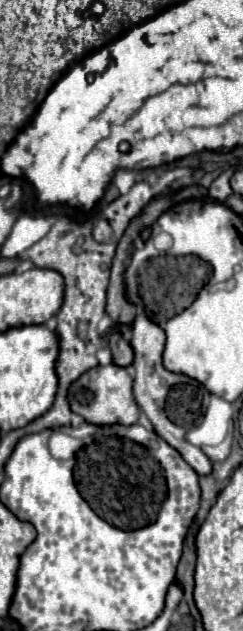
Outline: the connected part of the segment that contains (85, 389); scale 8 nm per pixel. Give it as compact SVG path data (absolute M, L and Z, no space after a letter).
M108 364L108 366L96 366L82 374L76 382L72 382L68 390L68 404L70 410L80 414L86 422L98 424L98 426L110 426L110 424L134 424L138 420L138 406L132 396L132 378L126 372L126 368Z

